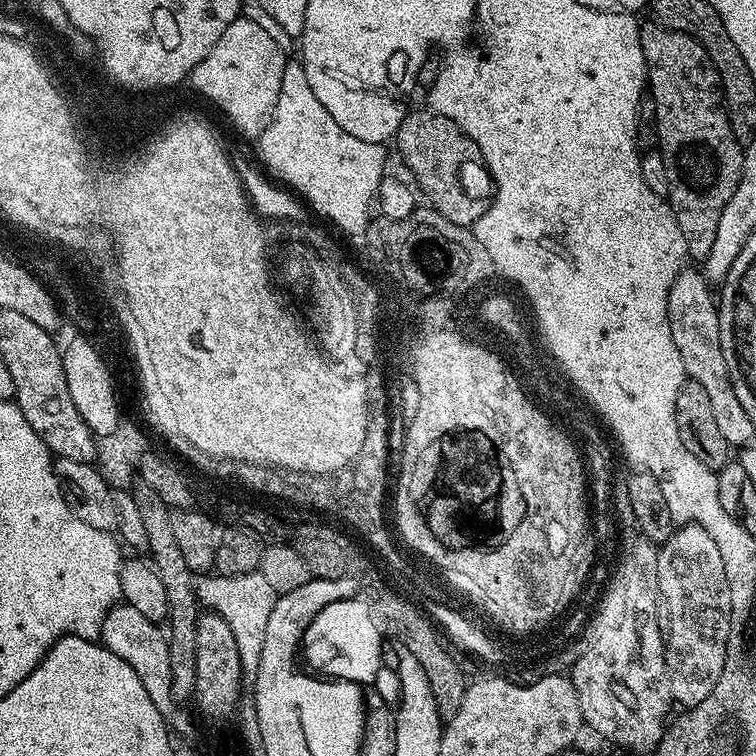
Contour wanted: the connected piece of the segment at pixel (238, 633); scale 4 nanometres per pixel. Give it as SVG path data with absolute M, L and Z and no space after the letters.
M247 575L236 580L211 580L204 587L205 609L217 612L230 622L230 630L238 641L238 654L242 654L245 673L255 674L258 662L262 662L262 645L266 642L266 622L270 622L270 610L274 610L278 593L270 590L266 578Z

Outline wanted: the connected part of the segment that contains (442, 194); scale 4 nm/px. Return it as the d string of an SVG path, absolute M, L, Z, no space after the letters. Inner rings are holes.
M423 111L412 112L409 116L407 113L401 119L394 145L400 151L405 166L412 171L411 179L418 185L419 191L428 195L427 203L450 222L471 228L492 205L492 175L488 173L478 146L474 146L458 125L450 122L450 118L442 118L442 114Z

